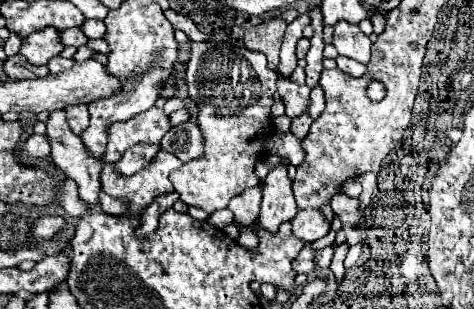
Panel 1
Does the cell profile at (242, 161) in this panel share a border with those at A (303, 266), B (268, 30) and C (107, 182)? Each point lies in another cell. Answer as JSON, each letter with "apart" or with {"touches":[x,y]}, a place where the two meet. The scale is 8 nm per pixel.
{"A":"apart","B":{"touches":[263,56]},"C":{"touches":[170,178]}}

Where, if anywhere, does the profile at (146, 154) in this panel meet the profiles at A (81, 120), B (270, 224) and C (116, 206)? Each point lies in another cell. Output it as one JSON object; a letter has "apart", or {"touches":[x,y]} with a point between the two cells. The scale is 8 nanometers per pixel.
{"A":"apart","B":"apart","C":"apart"}

